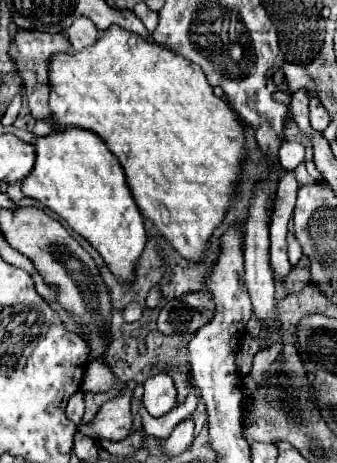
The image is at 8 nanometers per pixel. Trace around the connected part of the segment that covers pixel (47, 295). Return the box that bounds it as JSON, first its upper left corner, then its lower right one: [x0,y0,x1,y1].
[32,274,58,303]

